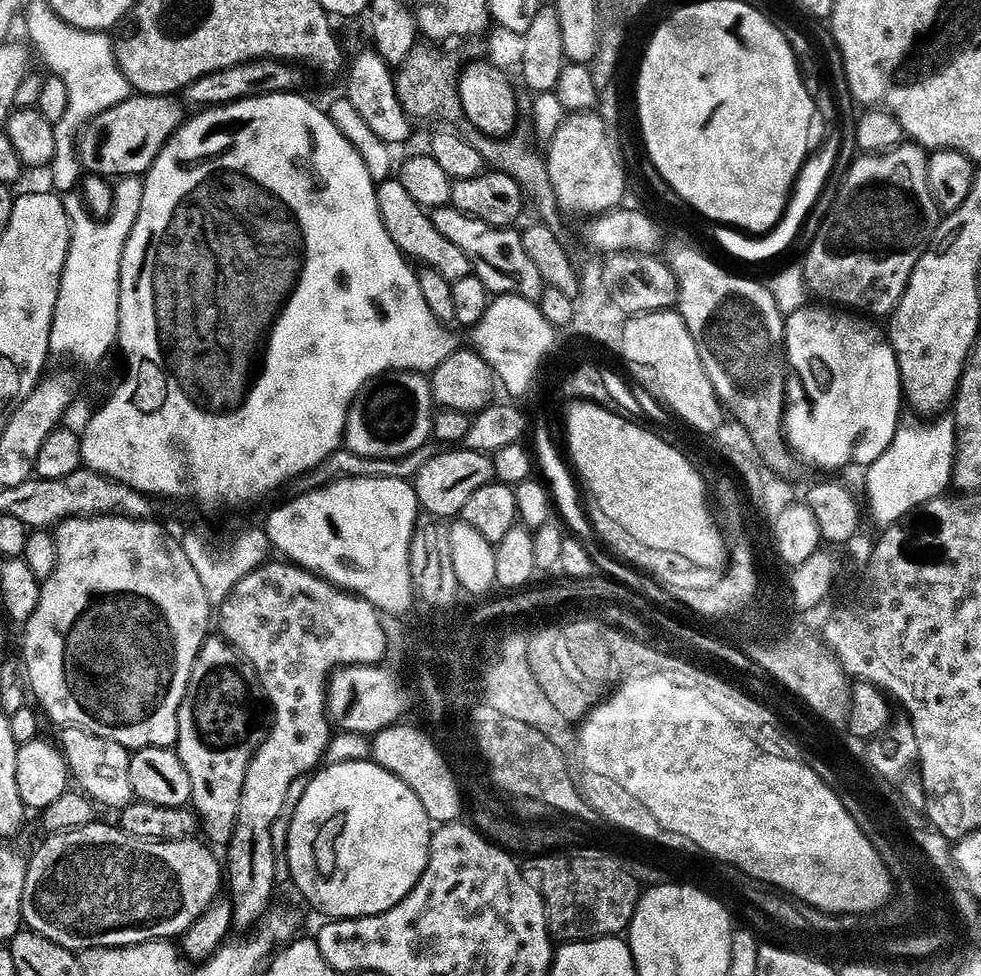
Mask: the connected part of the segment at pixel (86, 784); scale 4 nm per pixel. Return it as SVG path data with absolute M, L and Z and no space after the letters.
M65 727L58 739L58 746L64 753L75 787L97 805L123 810L134 803L134 787L130 780L130 766L133 753L106 738L98 738L81 728Z

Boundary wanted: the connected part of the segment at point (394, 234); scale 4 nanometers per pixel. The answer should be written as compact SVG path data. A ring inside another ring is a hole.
M400 188L399 196L384 196L380 213L382 222L390 234L392 241L399 246L400 251L413 261L421 260L425 269L437 271L449 282L466 279L473 275L473 263L469 260L466 253L458 248L449 238L443 237L435 229L433 222L426 209L418 202L411 200L408 190Z

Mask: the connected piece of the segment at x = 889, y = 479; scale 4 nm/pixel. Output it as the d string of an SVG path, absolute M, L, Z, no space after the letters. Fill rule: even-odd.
M948 418L948 420L940 420L937 424L924 424L921 428L908 428L908 426L901 427L900 431L896 433L894 442L886 450L886 454L882 454L882 458L878 458L874 463L867 465L866 472L868 472L868 504L866 500L866 508L872 511L874 519L880 523L881 529L891 528L892 525L900 523L901 520L913 515L917 510L929 504L931 500L943 497L947 488L952 484L952 467L956 464L956 421Z

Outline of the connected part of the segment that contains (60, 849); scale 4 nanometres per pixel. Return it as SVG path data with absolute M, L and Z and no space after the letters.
M97 822L88 824L85 828L79 828L73 832L62 832L47 837L49 840L36 852L36 857L31 857L28 866L28 881L24 887L22 898L22 910L24 911L24 924L31 931L36 932L42 938L54 942L58 946L67 948L69 952L77 954L84 952L87 948L133 948L139 944L150 944L154 940L165 942L175 941L183 937L191 930L209 908L218 900L220 892L220 864L211 847L199 844L196 838L182 840L165 840L163 842L149 842L147 839L128 836L119 826L111 828L108 824Z

